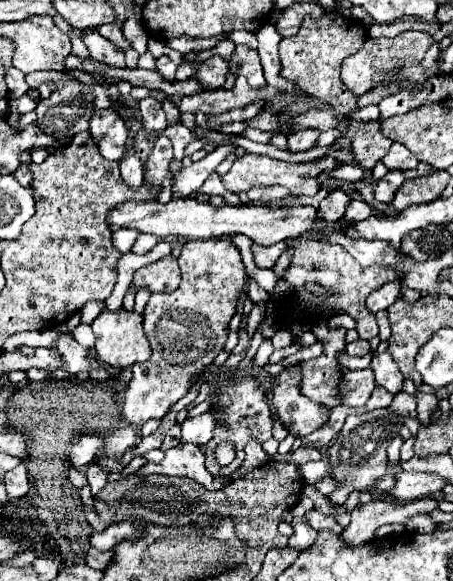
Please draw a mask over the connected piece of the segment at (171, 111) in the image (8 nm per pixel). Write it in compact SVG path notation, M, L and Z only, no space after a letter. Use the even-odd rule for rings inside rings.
M167 97L162 102L162 108L166 114L167 119L167 125L173 126L177 123L177 120L180 115L180 111L177 109L177 107L172 103L169 97Z

